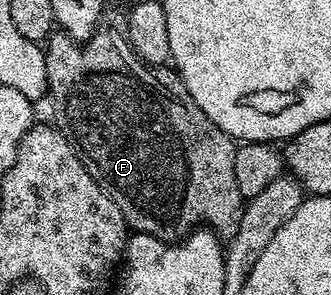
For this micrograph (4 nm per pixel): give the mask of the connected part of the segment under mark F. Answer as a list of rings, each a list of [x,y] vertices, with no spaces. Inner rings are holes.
[[[105,19],[97,28],[96,33],[81,44],[71,40],[65,32],[53,31],[46,40],[44,57],[46,58],[48,92],[50,100],[52,96],[52,108],[56,111],[55,127],[59,128],[60,133],[68,139],[70,146],[78,154],[82,166],[86,166],[88,173],[100,183],[100,187],[116,203],[118,210],[122,210],[124,223],[133,233],[150,234],[154,238],[169,242],[179,242],[201,226],[207,226],[221,238],[231,238],[236,233],[238,222],[242,222],[246,203],[246,198],[238,190],[238,182],[234,178],[234,158],[236,157],[237,145],[231,136],[228,136],[214,122],[210,122],[210,118],[206,118],[202,106],[198,106],[198,102],[194,102],[194,98],[190,98],[179,72],[168,66],[153,67],[146,61],[140,60],[125,36],[125,21],[123,19]]]

